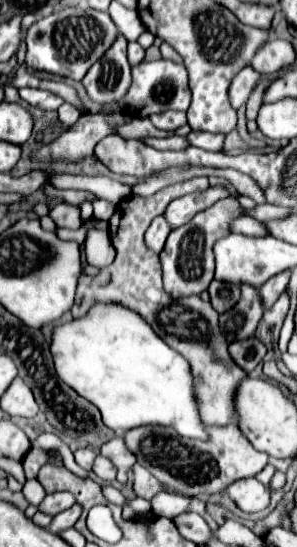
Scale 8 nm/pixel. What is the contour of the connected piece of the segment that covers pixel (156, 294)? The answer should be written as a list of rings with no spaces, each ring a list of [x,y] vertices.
[[[195,176],[193,180],[183,180],[181,184],[173,184],[169,188],[161,188],[153,196],[127,196],[109,218],[109,234],[113,236],[113,246],[117,250],[117,258],[99,270],[97,276],[81,274],[77,282],[75,302],[71,308],[73,318],[81,318],[87,314],[93,302],[119,302],[135,312],[139,312],[153,330],[173,348],[177,350],[191,366],[193,388],[197,396],[197,408],[201,412],[201,420],[207,426],[225,426],[233,422],[233,396],[239,382],[247,376],[229,356],[227,342],[219,330],[219,314],[213,310],[209,302],[203,302],[199,296],[189,296],[181,300],[173,300],[163,290],[161,280],[161,262],[159,254],[149,252],[145,244],[145,230],[151,220],[167,208],[167,204],[179,196],[191,192],[203,192],[209,188],[209,180],[205,176]]]

